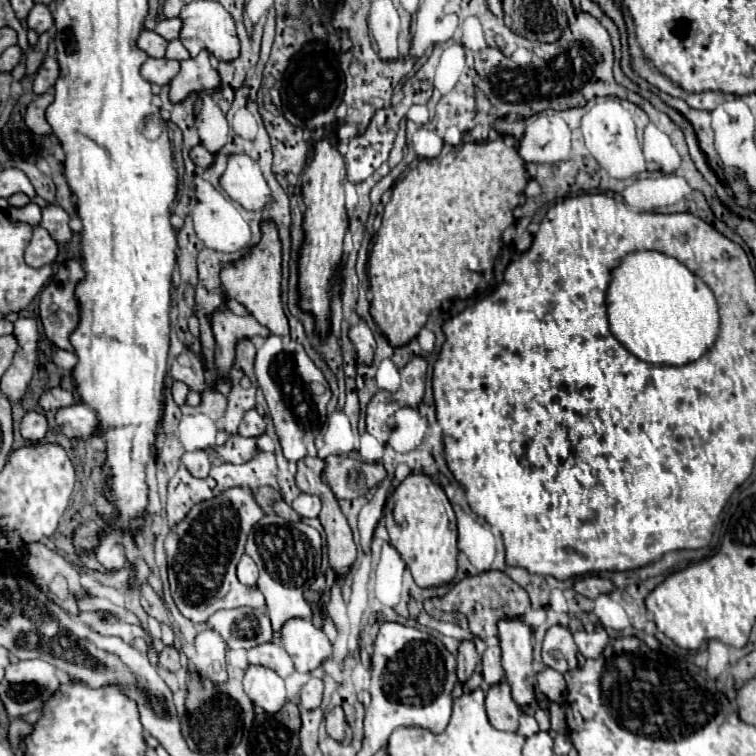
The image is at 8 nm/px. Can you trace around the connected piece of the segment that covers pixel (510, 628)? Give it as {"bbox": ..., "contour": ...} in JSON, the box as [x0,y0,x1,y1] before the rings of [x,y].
{"bbox":[497,618,545,704],"contour":[[[503,618],[497,622],[503,652],[503,670],[517,704],[536,702],[537,674],[545,669],[542,656],[533,654],[533,630],[523,618]]]}

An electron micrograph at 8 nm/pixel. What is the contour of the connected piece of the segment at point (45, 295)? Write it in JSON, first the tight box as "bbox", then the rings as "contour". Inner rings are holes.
{"bbox":[39,260,85,352],"contour":[[[67,260],[65,264],[61,264],[59,272],[53,276],[53,280],[41,292],[41,304],[39,304],[41,312],[39,312],[39,316],[41,316],[45,334],[57,348],[67,350],[67,352],[73,352],[73,346],[69,342],[69,334],[79,324],[79,302],[75,298],[75,288],[83,278],[85,278],[85,272],[81,268],[81,262],[79,260]]]}

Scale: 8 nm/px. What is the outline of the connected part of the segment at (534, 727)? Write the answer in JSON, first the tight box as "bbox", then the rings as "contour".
{"bbox":[519,714,539,736],"contour":[[[523,714],[519,722],[521,722],[521,726],[519,726],[519,734],[523,734],[523,736],[531,736],[531,734],[535,734],[535,732],[539,730],[537,720],[535,720],[533,716],[529,716],[529,714]]]}

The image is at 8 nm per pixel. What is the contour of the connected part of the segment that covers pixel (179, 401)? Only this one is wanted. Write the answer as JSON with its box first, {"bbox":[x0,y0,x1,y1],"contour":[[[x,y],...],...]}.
{"bbox":[171,380,189,406],"contour":[[[173,380],[173,388],[171,388],[171,394],[173,394],[173,400],[175,400],[175,404],[177,404],[177,406],[183,406],[183,404],[185,404],[185,396],[187,396],[187,392],[189,392],[187,384]]]}

